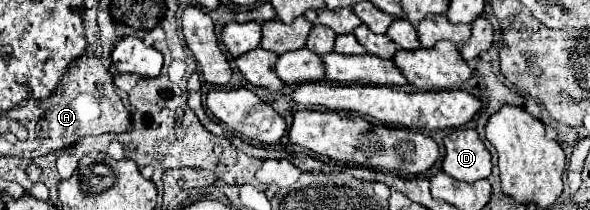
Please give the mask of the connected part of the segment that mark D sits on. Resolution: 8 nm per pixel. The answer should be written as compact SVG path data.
M457 129L443 139L443 171L459 181L485 179L491 173L491 153L475 129Z

